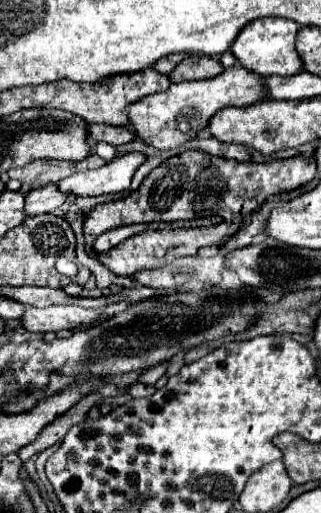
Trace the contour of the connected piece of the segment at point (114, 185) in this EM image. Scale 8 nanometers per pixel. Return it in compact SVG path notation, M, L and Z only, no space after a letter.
M127 153L95 171L73 173L71 177L61 179L57 187L61 189L61 193L71 193L75 197L121 193L129 189L131 177L143 161L145 157L141 153Z

